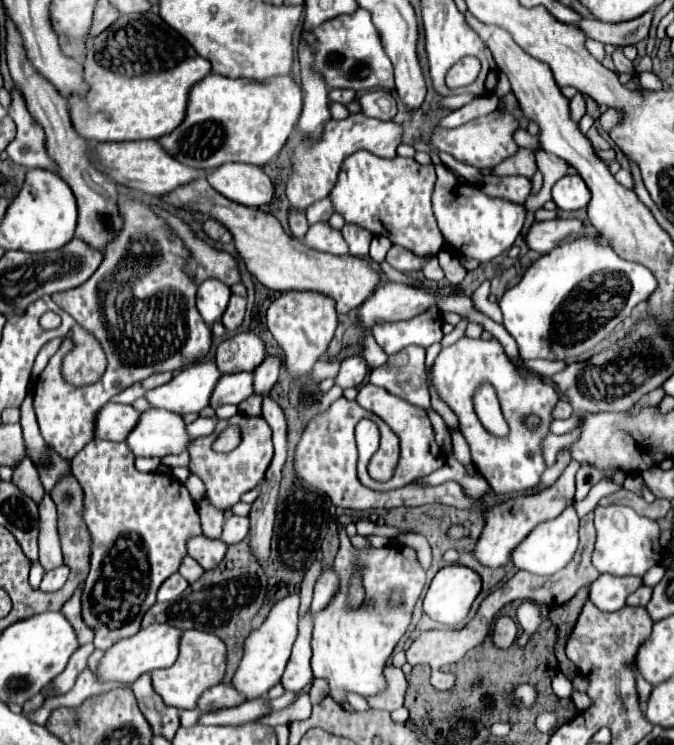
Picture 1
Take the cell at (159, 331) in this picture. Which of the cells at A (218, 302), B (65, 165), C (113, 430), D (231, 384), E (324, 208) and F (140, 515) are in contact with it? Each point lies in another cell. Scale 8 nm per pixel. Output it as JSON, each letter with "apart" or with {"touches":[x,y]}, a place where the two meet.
{"A":{"touches":[198,310]},"B":{"touches":[122,226]},"C":{"touches":[97,415]},"D":"apart","E":"apart","F":{"touches":[83,447]}}

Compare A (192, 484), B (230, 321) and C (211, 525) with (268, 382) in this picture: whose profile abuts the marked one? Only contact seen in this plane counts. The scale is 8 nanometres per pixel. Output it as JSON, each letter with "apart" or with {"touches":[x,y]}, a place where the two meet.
{"A":"apart","B":"apart","C":"apart"}

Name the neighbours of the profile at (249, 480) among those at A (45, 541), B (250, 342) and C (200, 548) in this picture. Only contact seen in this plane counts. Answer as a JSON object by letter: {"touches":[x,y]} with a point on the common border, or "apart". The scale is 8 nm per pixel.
{"A":"apart","B":"apart","C":"apart"}

